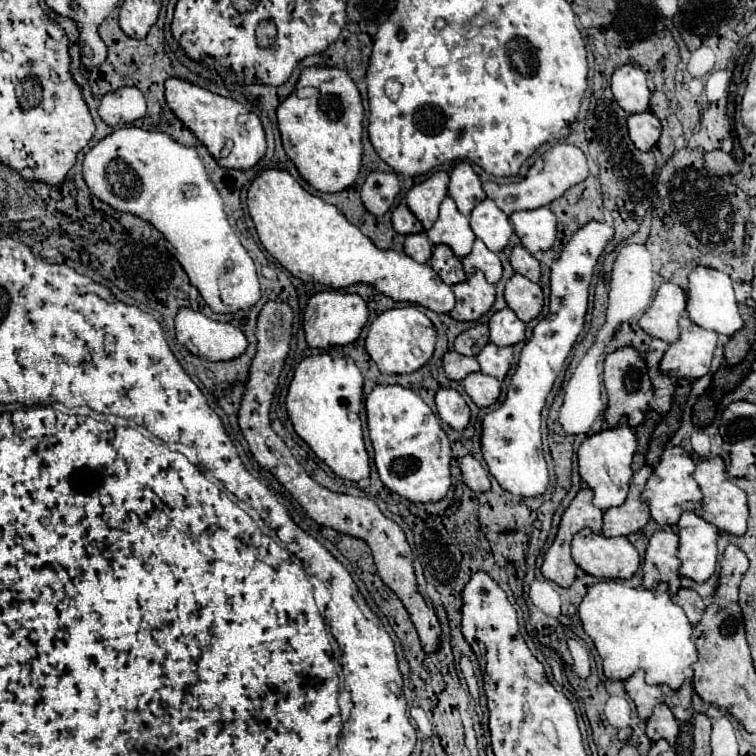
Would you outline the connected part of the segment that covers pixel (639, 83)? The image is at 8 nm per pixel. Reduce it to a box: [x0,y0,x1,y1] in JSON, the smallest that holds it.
[611,64,651,114]

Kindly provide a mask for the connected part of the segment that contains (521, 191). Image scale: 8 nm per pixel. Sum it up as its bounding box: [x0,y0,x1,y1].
[483,144,589,214]

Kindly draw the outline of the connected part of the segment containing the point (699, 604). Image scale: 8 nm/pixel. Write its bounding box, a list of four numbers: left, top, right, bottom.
[673,588,705,626]

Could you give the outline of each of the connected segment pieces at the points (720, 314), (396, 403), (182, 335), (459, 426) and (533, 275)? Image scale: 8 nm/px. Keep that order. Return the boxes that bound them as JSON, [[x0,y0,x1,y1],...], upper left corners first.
[[687,268,743,336],[365,386,451,502],[175,308,247,362],[435,388,469,430],[511,246,539,282]]

